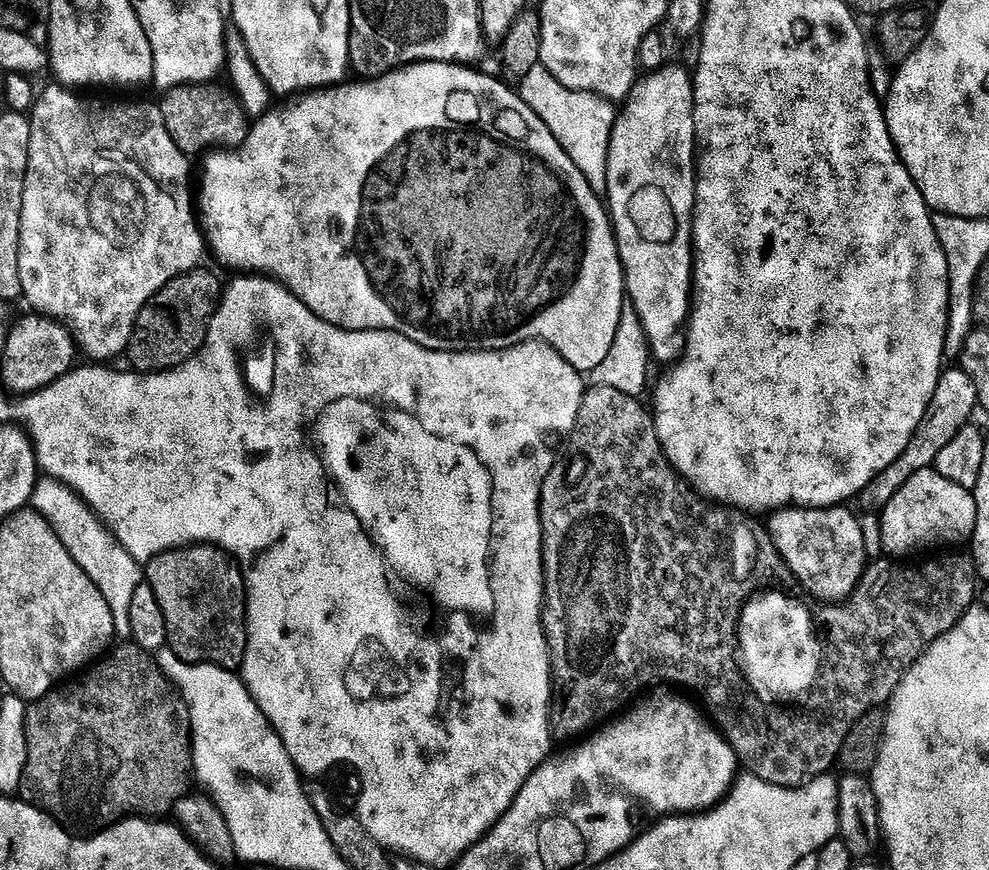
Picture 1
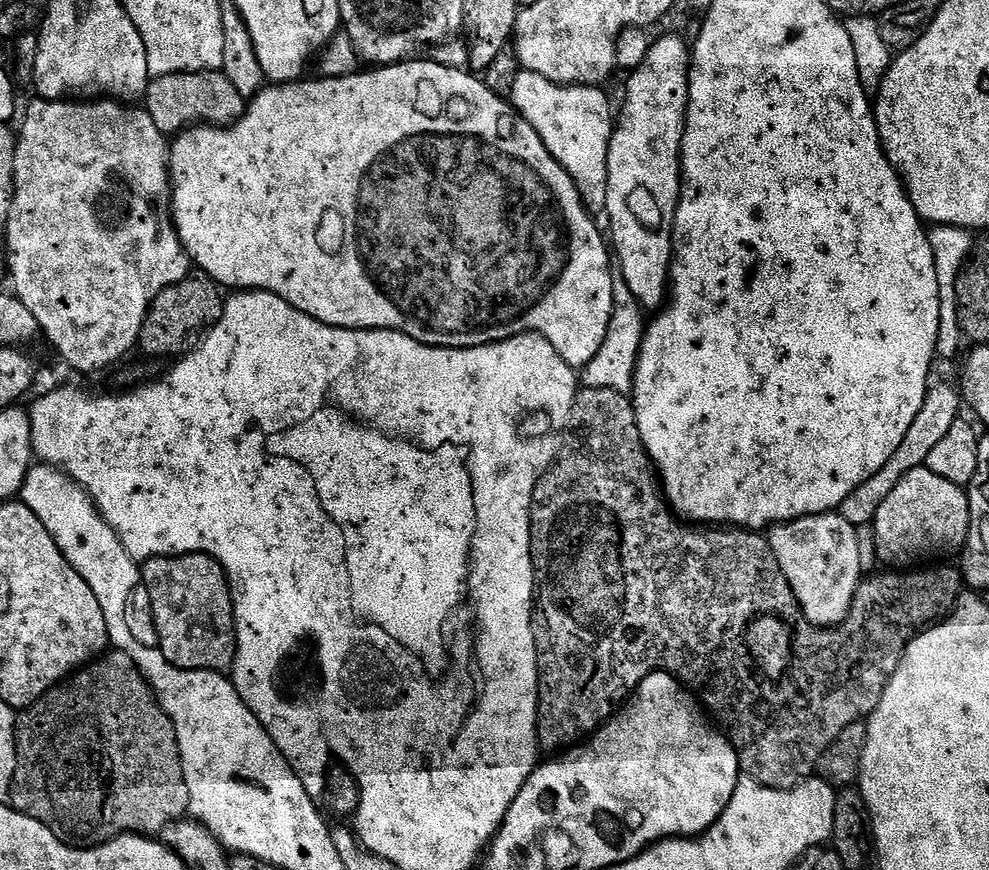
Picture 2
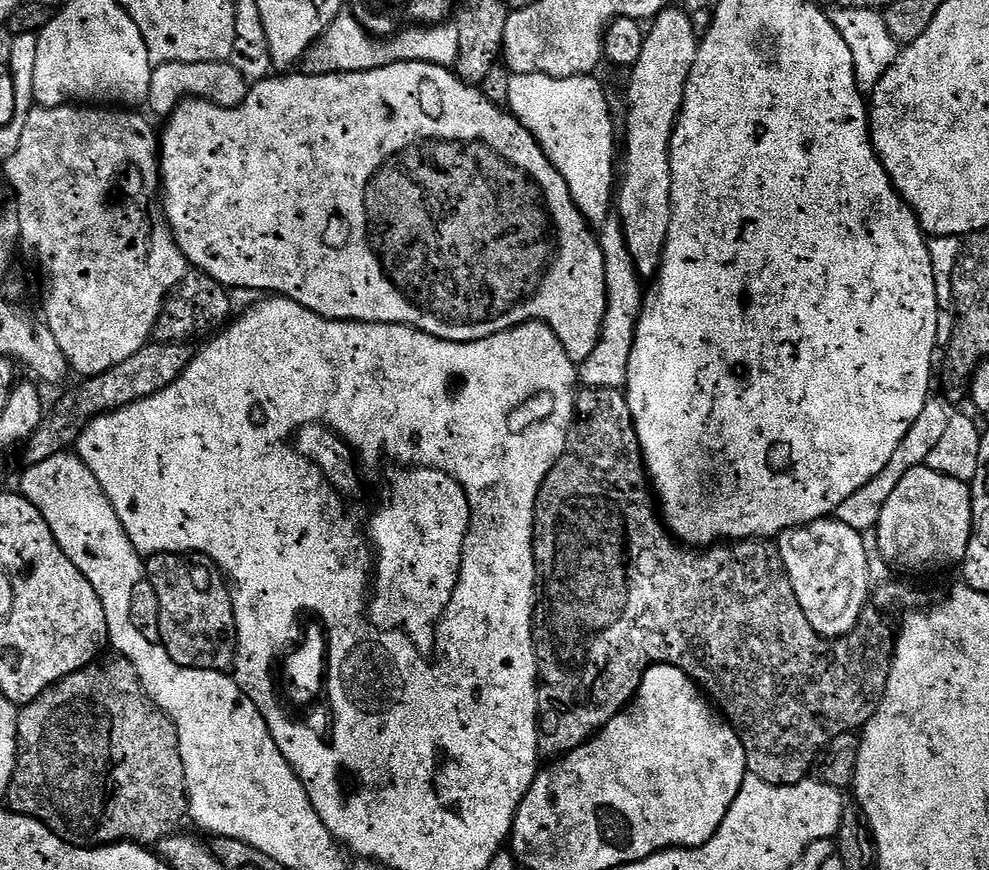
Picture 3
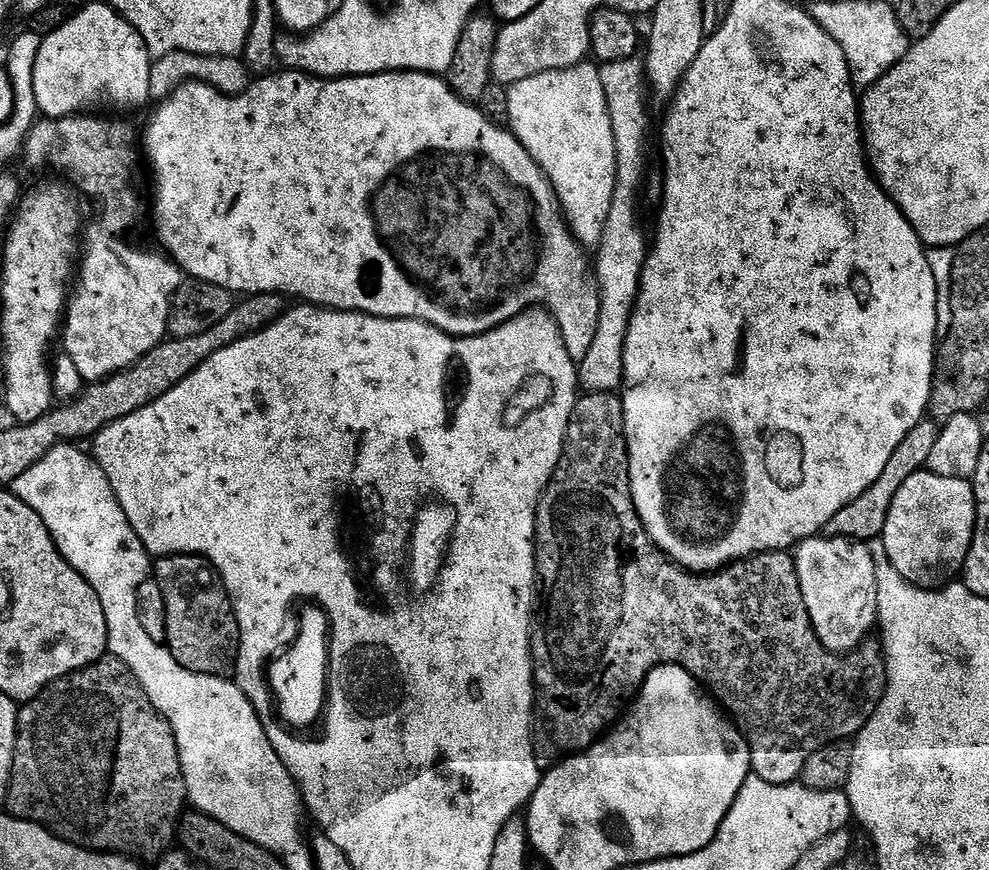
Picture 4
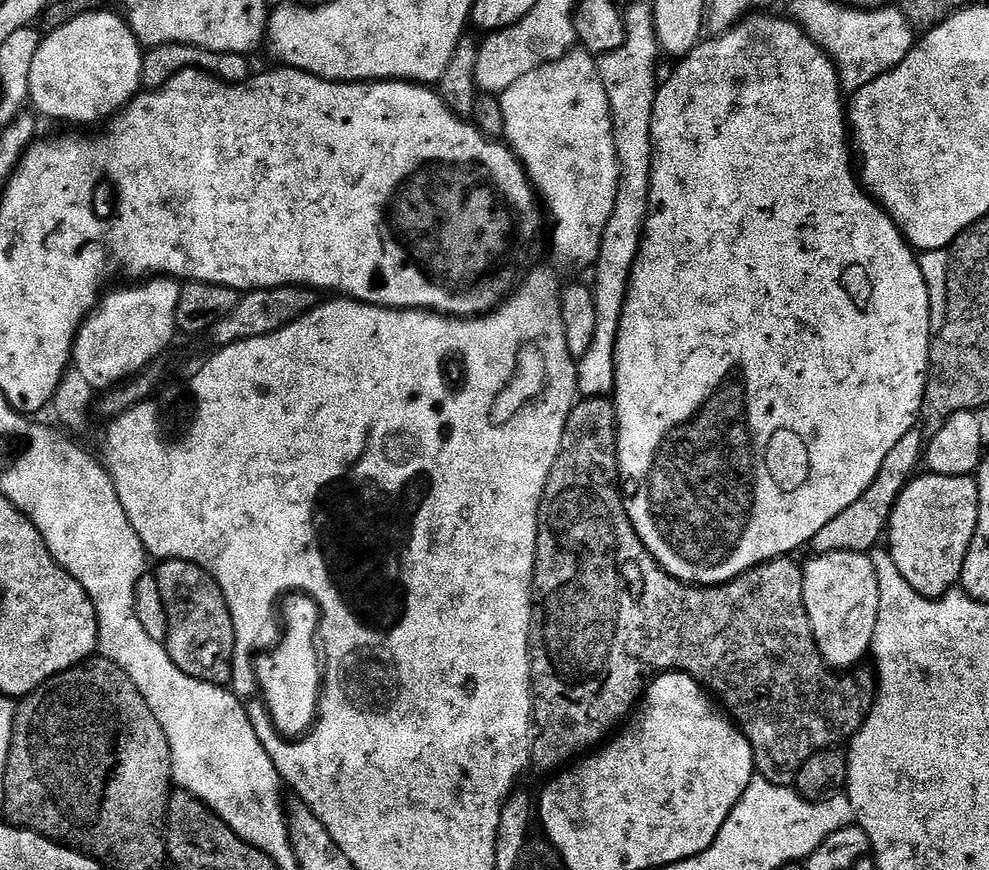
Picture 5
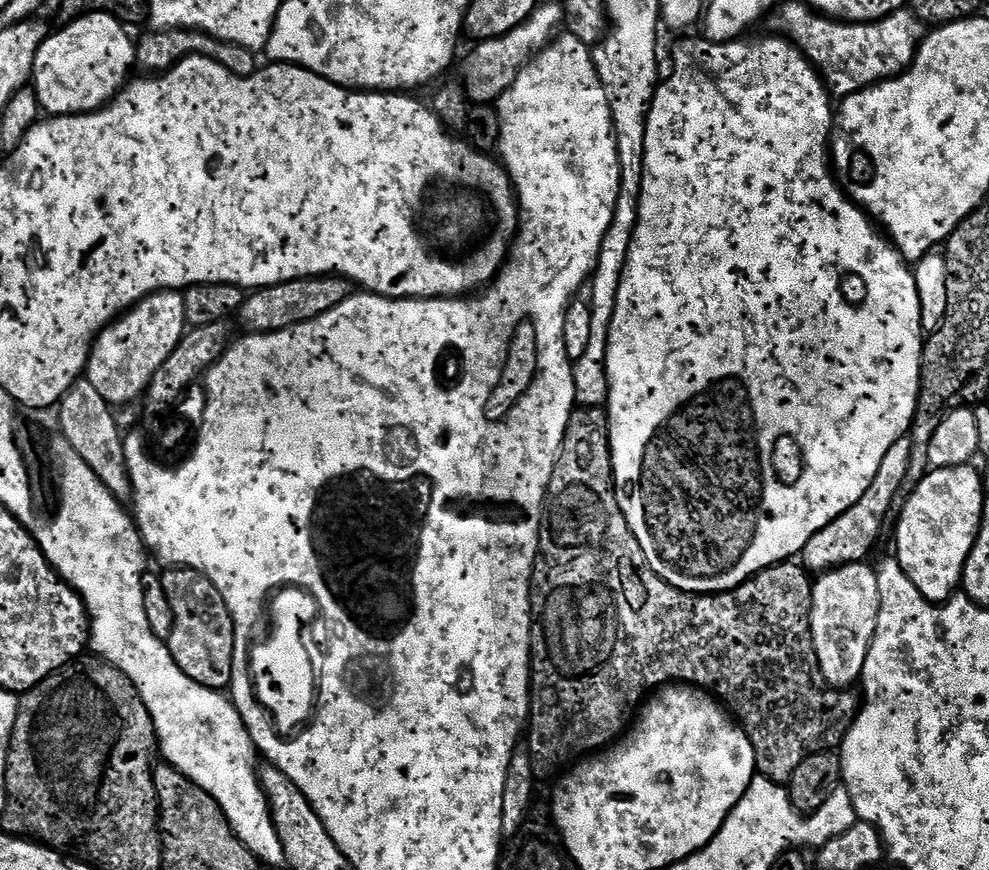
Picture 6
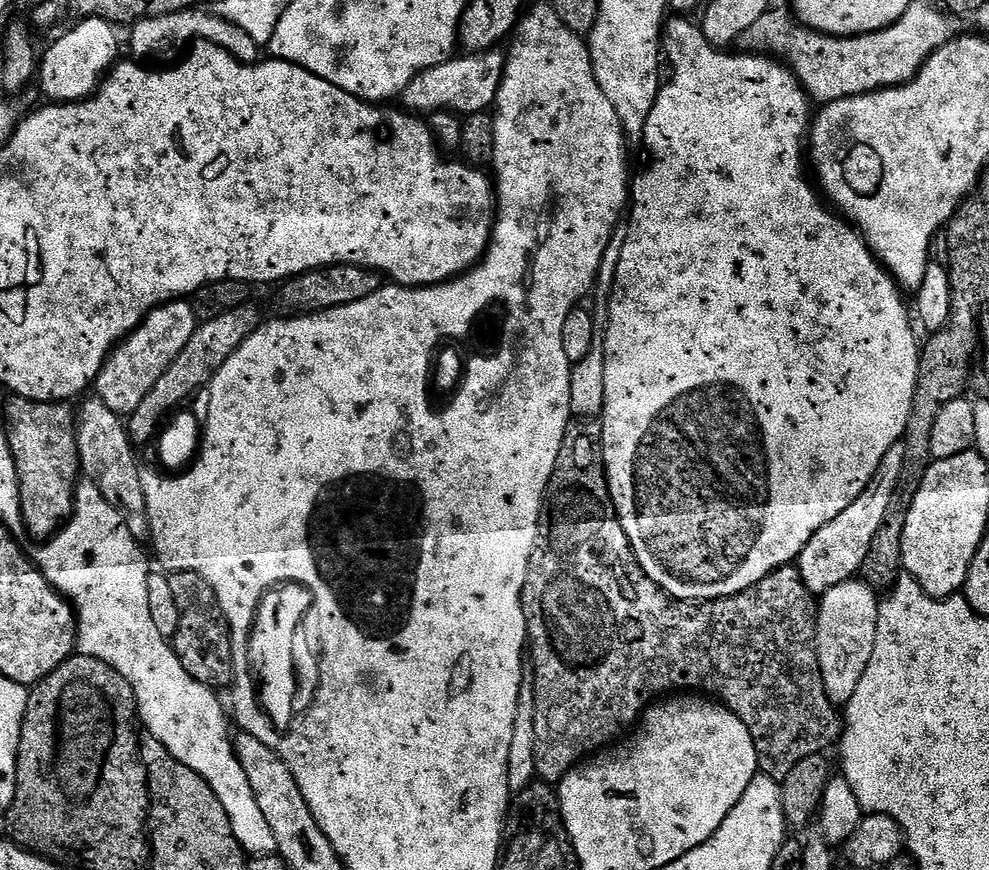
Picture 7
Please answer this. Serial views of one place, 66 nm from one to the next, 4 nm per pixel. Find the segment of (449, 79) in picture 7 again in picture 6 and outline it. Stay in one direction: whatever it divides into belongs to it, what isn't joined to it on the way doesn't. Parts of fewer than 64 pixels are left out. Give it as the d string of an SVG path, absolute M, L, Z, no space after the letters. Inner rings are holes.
M541 3L540 7L532 11L526 22L522 22L514 30L502 34L498 38L479 41L476 49L464 60L464 80L462 87L467 93L469 101L473 105L491 105L500 99L517 74L527 66L529 60L537 52L547 48L557 35L556 27L559 29L564 22L564 9L559 3Z

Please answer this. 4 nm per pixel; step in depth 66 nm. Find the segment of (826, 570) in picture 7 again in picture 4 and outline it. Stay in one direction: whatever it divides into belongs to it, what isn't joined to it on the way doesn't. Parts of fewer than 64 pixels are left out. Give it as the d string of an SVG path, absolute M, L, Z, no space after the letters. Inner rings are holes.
M931 418L920 420L918 426L914 426L914 430L910 430L910 434L906 434L906 438L902 438L898 450L894 450L890 462L886 462L886 470L882 470L878 482L874 482L874 486L870 486L870 490L858 494L858 498L854 498L854 501L840 510L828 523L827 533L861 542L877 539L881 535L883 527L886 526L887 514L890 512L891 503L894 502L894 496L898 494L898 490L906 482L906 478L910 478L912 474L927 465L930 450L934 450L937 431L937 421Z

